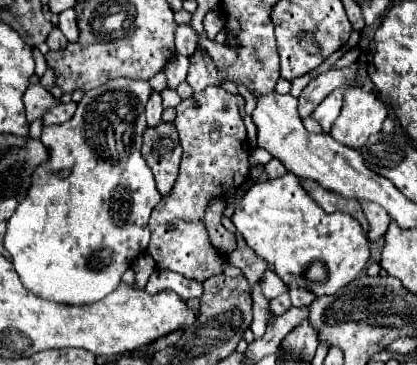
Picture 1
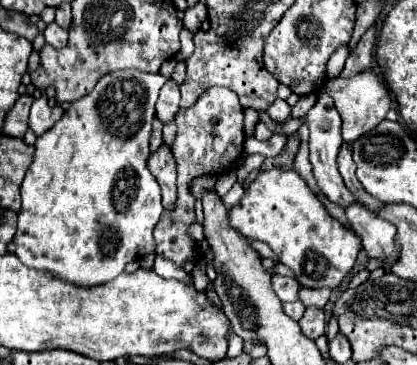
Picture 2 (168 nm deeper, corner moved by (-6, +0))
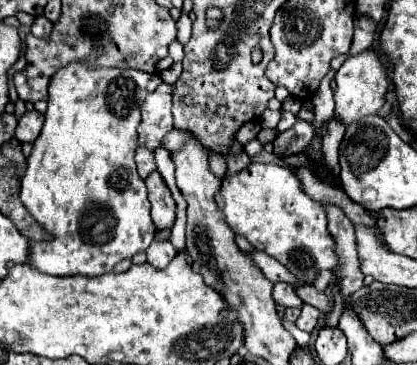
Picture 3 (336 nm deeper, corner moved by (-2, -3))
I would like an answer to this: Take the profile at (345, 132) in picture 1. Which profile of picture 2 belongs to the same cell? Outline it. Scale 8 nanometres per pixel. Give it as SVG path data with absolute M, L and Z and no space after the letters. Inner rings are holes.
M367 68L355 76L349 78L337 78L337 80L327 80L325 88L323 88L333 100L335 100L335 108L341 114L343 126L341 126L341 136L345 142L353 142L357 140L363 132L367 132L367 128L375 128L375 124L379 124L379 120L385 118L385 114L391 108L391 98L387 88L383 86L383 82L379 80L379 76Z

